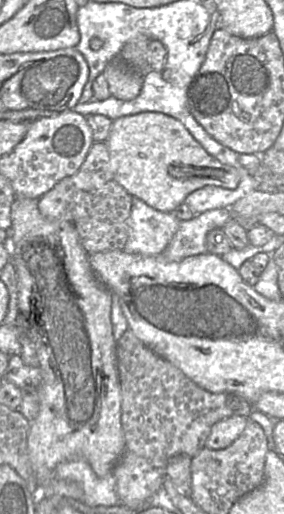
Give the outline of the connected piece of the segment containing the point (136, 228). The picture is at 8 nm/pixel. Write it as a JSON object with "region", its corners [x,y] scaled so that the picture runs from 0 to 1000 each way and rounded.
{"region":[[[468,385],[454,455],[437,488],[507,498],[570,494],[634,432],[609,414],[549,409]]]}

